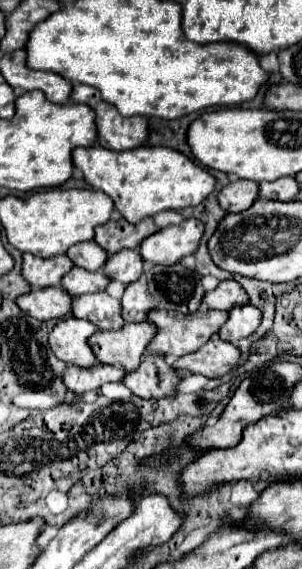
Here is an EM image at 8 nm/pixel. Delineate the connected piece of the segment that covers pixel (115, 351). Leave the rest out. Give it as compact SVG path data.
M125 323L117 331L95 331L89 339L89 347L97 361L135 371L151 337L155 337L153 323Z

